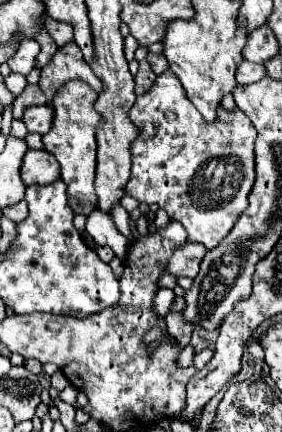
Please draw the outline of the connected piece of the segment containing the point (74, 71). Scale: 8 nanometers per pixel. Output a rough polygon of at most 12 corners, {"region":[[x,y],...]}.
{"region":[[74,43],[56,51],[42,69],[38,85],[48,103],[72,79],[102,93]]}

